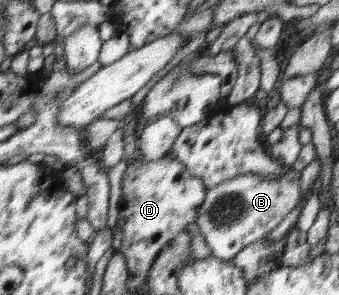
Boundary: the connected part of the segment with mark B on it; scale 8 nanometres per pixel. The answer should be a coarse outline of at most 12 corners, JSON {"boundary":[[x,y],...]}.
{"boundary":[[312,142],[279,180],[238,175],[208,189],[196,224],[232,262],[300,204]]}

